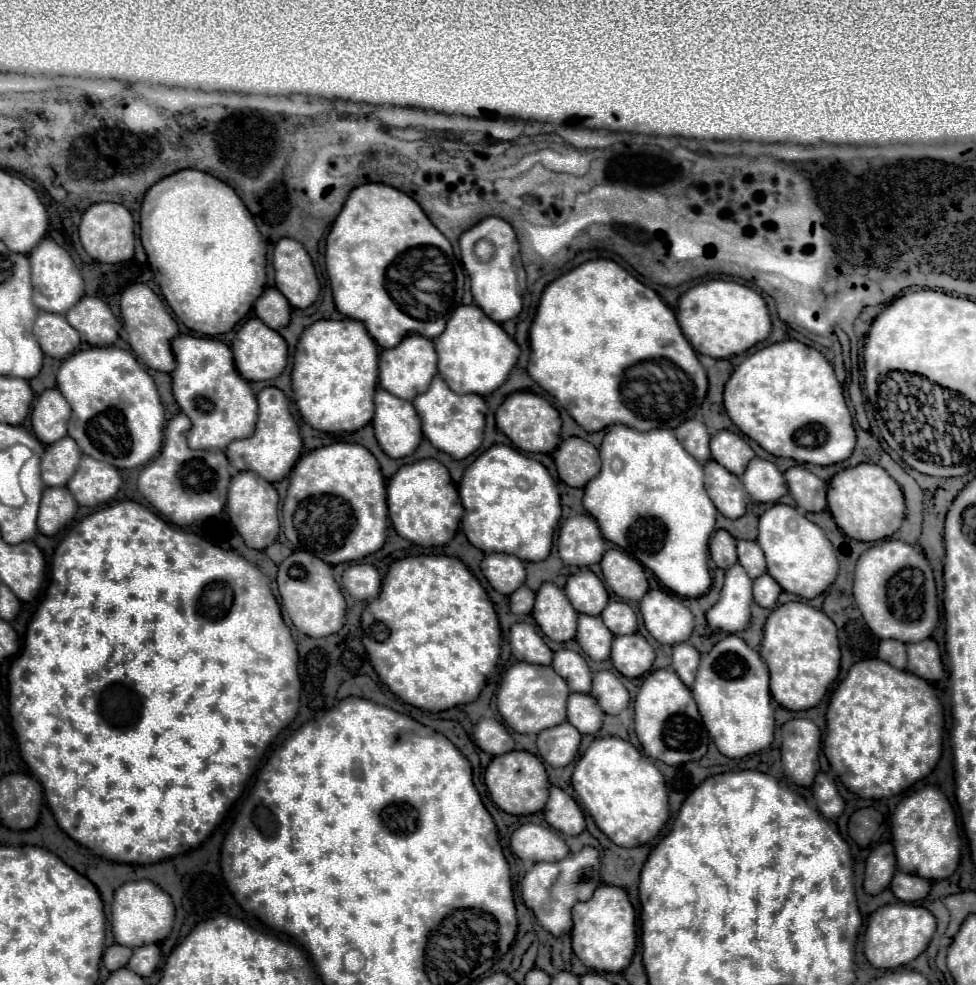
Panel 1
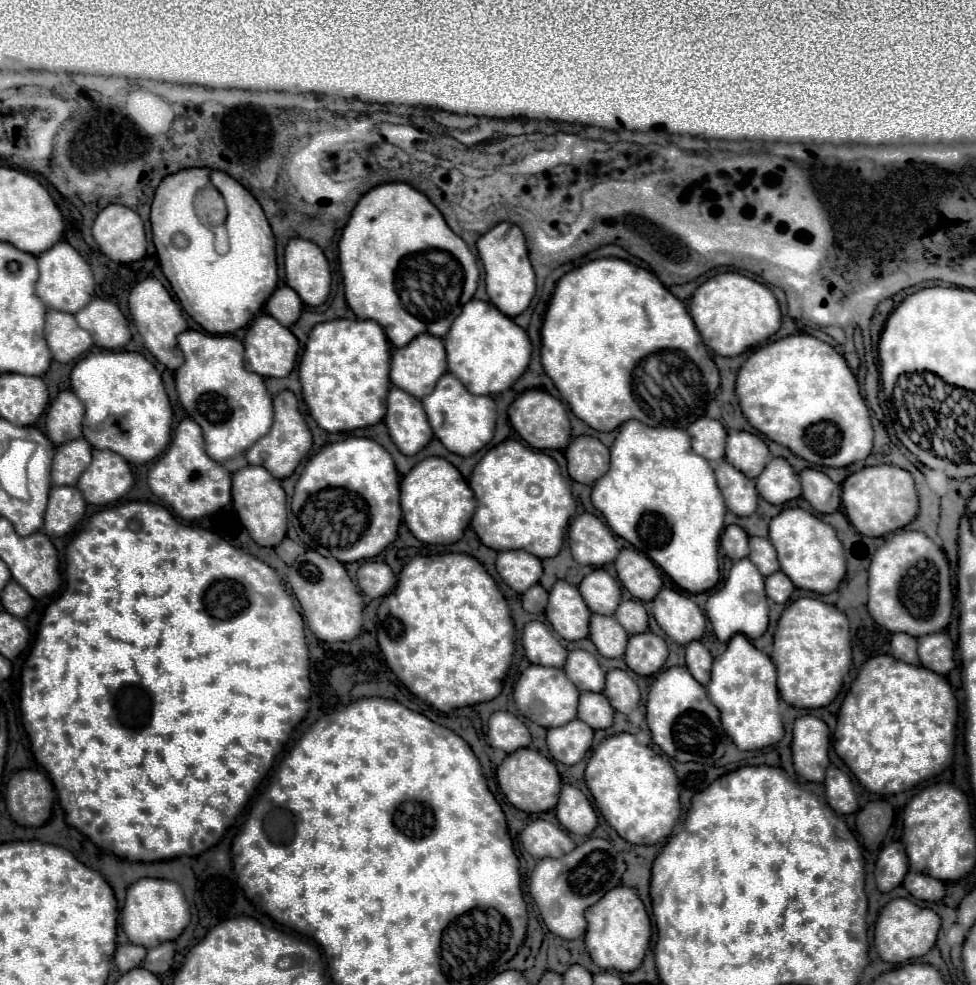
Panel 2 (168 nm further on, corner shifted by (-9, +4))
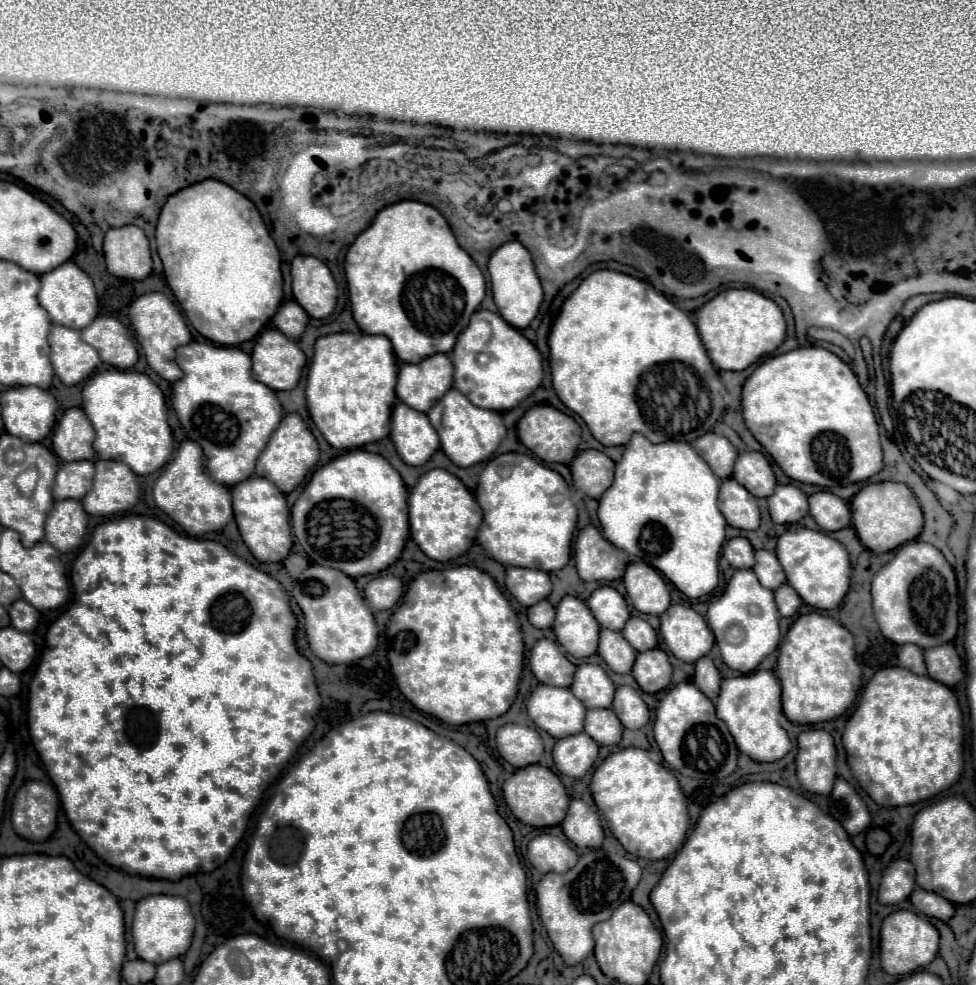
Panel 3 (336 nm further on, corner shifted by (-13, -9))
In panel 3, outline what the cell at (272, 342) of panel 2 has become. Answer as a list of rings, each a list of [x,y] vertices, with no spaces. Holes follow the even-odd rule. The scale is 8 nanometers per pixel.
[[[273,327],[257,337],[251,357],[253,377],[275,391],[295,389],[307,361],[305,353]]]

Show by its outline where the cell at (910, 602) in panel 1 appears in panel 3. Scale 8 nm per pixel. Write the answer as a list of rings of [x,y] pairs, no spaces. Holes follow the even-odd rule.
[[[909,541],[895,551],[895,557],[873,577],[873,613],[881,633],[897,643],[913,643],[923,649],[949,643],[959,629],[957,581],[951,565],[929,543]]]

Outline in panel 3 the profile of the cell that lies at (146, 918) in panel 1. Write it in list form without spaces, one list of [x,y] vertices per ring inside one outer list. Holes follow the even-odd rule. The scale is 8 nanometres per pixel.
[[[151,895],[137,903],[135,917],[133,917],[133,941],[135,951],[141,959],[149,963],[165,963],[175,957],[183,957],[193,939],[193,915],[189,903],[183,897],[171,895]]]

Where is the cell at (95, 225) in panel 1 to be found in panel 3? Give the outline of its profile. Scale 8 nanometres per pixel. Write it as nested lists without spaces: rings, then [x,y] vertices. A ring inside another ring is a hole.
[[[135,225],[109,229],[105,233],[105,263],[107,271],[121,279],[145,279],[153,271],[149,241]]]

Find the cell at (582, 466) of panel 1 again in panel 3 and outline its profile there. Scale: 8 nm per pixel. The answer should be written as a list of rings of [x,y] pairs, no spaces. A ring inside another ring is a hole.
[[[581,451],[571,463],[573,485],[585,495],[599,499],[613,483],[615,463],[601,451]]]

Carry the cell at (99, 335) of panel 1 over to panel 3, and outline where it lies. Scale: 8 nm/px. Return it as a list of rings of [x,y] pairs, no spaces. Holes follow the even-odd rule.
[[[97,317],[89,327],[81,329],[81,339],[95,347],[105,363],[117,369],[129,369],[139,359],[129,329],[115,317]]]

